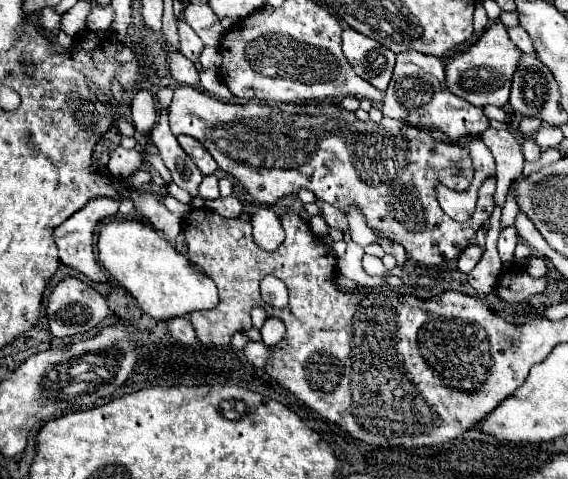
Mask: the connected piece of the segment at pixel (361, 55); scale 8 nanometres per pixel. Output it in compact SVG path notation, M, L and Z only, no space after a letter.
M346 28L342 32L342 50L358 76L368 80L378 90L386 90L394 70L394 52L380 42Z

